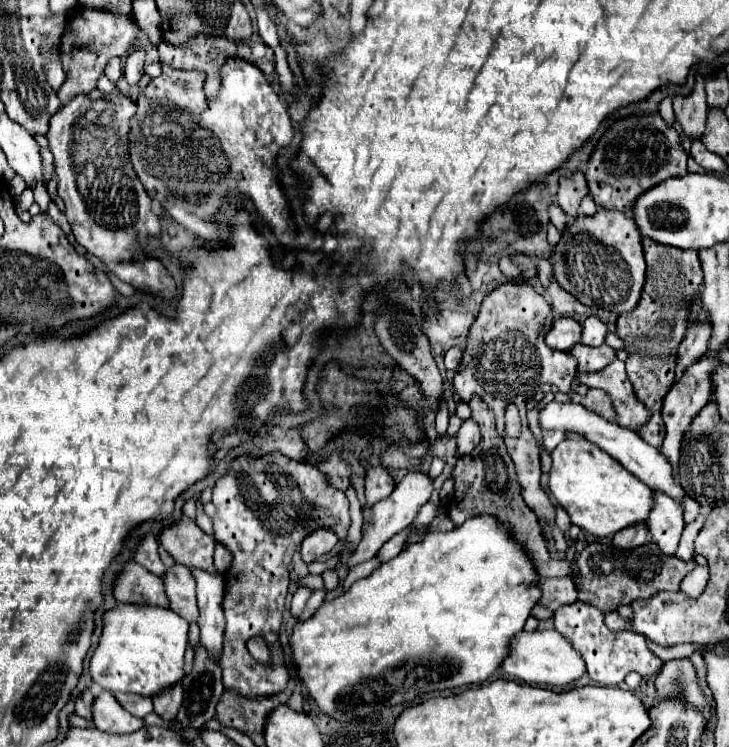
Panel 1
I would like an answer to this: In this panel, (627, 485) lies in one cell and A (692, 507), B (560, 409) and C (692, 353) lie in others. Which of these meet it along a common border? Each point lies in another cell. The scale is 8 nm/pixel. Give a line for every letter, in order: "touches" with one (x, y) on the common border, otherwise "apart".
A: apart
B: touches (619, 463)
C: apart

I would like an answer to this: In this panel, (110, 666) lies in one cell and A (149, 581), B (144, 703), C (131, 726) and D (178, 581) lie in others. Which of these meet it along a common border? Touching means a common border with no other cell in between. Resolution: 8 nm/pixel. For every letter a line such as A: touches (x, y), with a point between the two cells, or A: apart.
A: touches (144, 604)
B: touches (133, 692)
C: touches (108, 690)
D: touches (179, 615)

